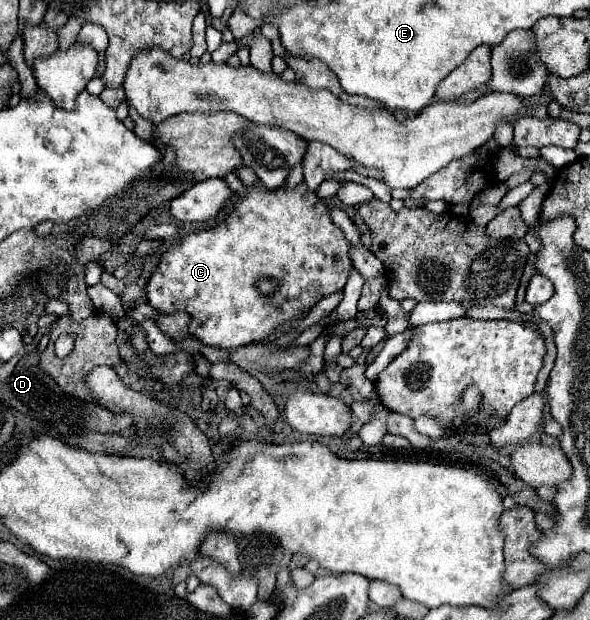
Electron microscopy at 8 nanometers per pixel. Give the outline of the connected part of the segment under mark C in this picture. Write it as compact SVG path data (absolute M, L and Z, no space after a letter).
M306 184L276 190L260 190L254 186L234 204L224 220L190 232L182 242L162 254L158 270L146 288L148 304L162 314L188 312L192 316L190 332L202 344L224 350L246 346L296 320L302 310L312 308L320 298L340 292L352 266L348 252L350 242L344 238L342 228L330 220L326 204L318 200Z

